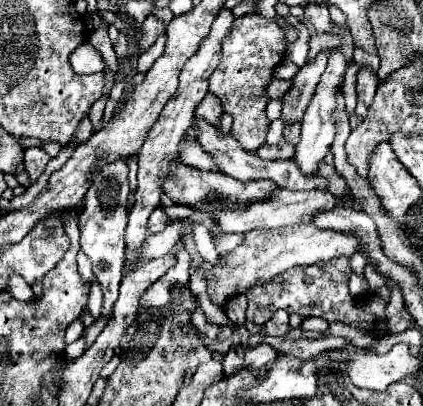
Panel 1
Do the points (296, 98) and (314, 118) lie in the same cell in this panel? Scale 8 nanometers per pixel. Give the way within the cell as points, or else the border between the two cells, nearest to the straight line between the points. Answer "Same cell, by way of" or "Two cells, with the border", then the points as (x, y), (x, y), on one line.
Two cells, with the border (301, 123), (305, 111), (315, 94), (315, 89), (321, 75), (325, 72), (330, 51)

